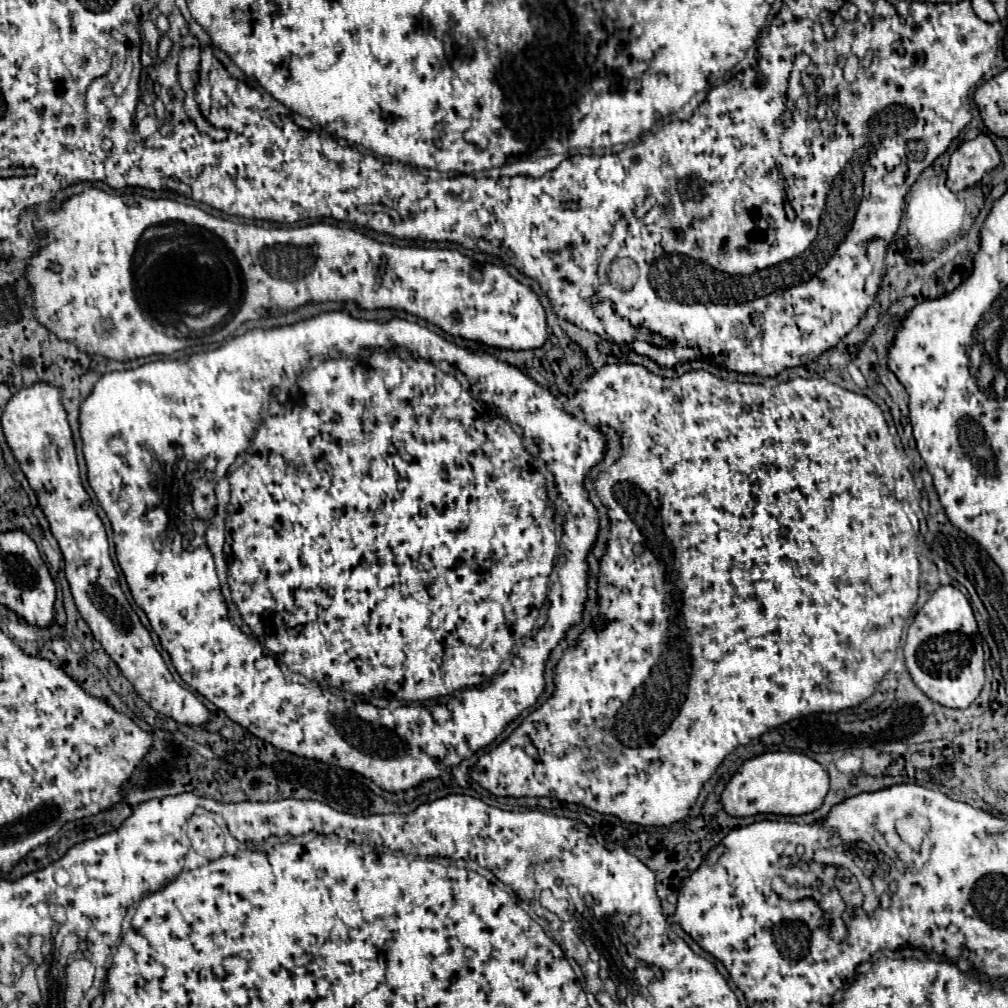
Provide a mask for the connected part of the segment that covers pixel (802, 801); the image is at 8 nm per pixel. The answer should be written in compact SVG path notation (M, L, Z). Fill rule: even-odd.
M764 753L748 759L738 773L730 779L722 793L724 809L734 817L748 817L756 813L778 813L778 815L804 815L820 809L830 789L828 771L804 753Z

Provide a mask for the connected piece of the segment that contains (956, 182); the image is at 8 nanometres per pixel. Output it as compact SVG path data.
M978 135L964 141L950 157L948 167L948 189L962 191L976 185L988 171L1000 163L1000 153L996 151L988 135Z

